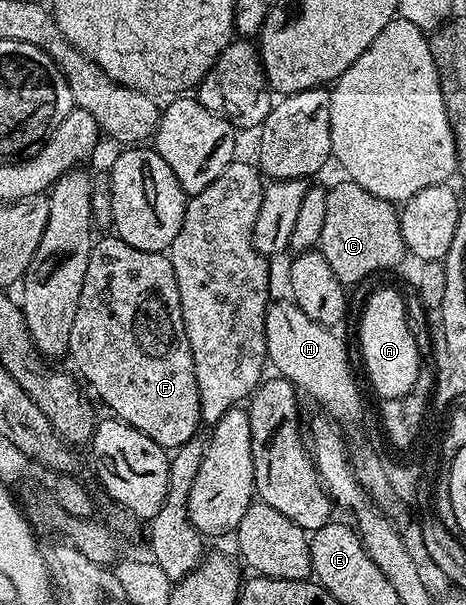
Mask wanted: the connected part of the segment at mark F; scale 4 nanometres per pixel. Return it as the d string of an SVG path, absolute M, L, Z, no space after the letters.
M105 235L94 244L91 251L91 259L87 263L87 271L83 279L83 295L79 295L79 311L75 311L75 323L71 327L71 339L69 340L68 360L73 360L73 365L85 376L84 384L94 389L101 396L105 405L110 405L112 416L126 421L128 425L134 425L143 435L155 439L167 451L176 451L182 445L188 443L193 437L198 436L202 428L201 404L199 403L199 387L195 379L195 363L191 355L191 343L187 343L187 331L183 327L183 311L179 303L179 283L175 283L175 271L171 267L168 256L165 253L152 253L151 251L139 251L127 243L123 243L116 235Z

